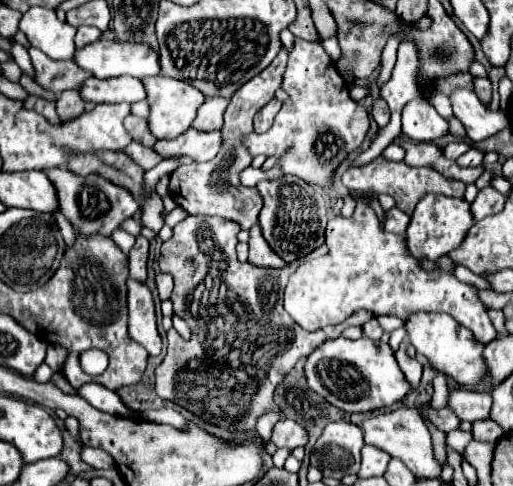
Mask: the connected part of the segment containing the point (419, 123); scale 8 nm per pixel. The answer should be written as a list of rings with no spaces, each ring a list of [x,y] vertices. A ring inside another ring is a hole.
[[[423,98],[407,102],[401,110],[403,116],[403,134],[415,142],[433,142],[441,136],[447,136],[447,120],[437,114],[437,110]]]

